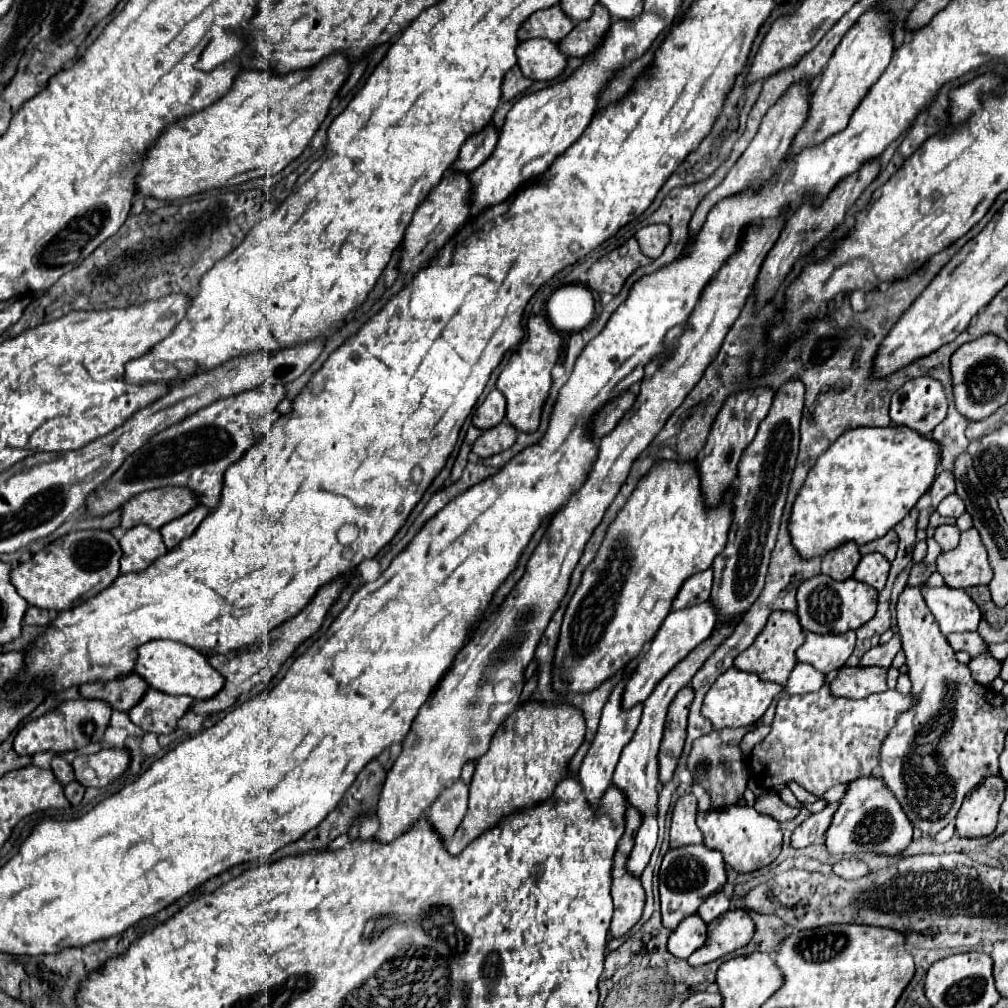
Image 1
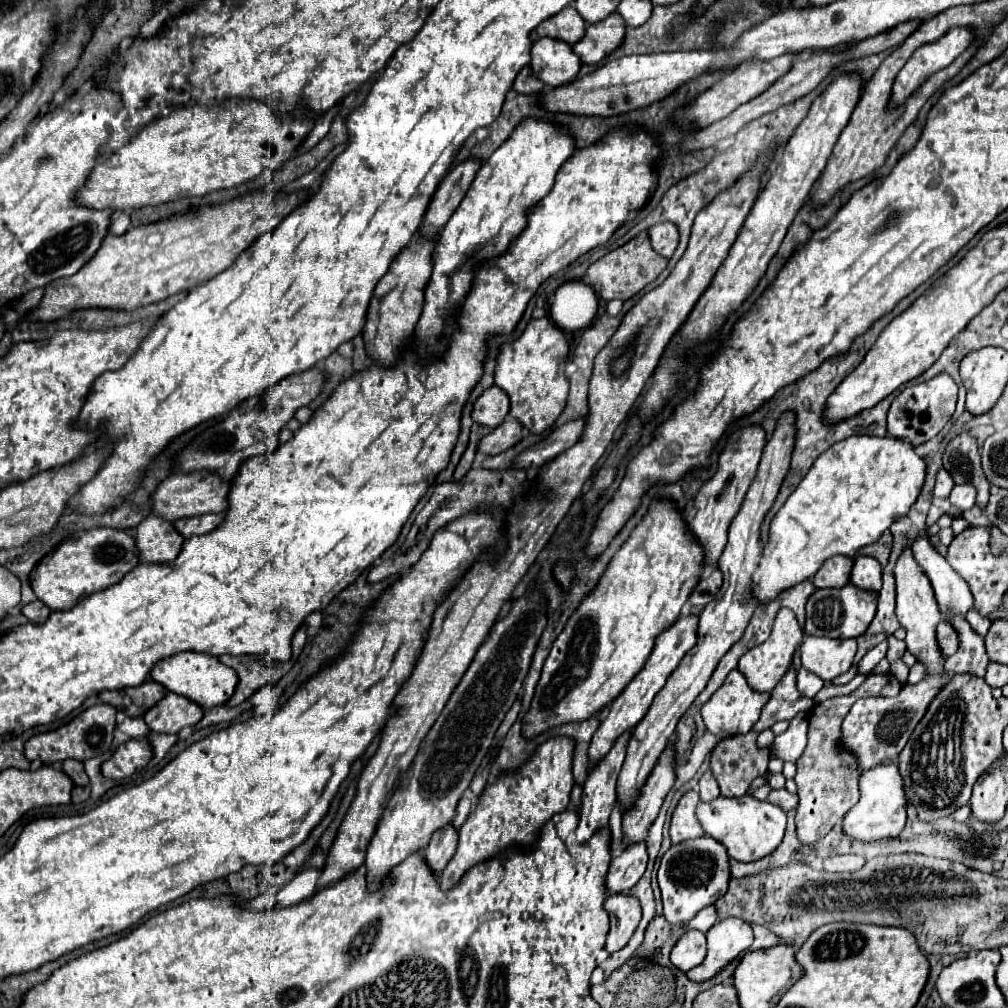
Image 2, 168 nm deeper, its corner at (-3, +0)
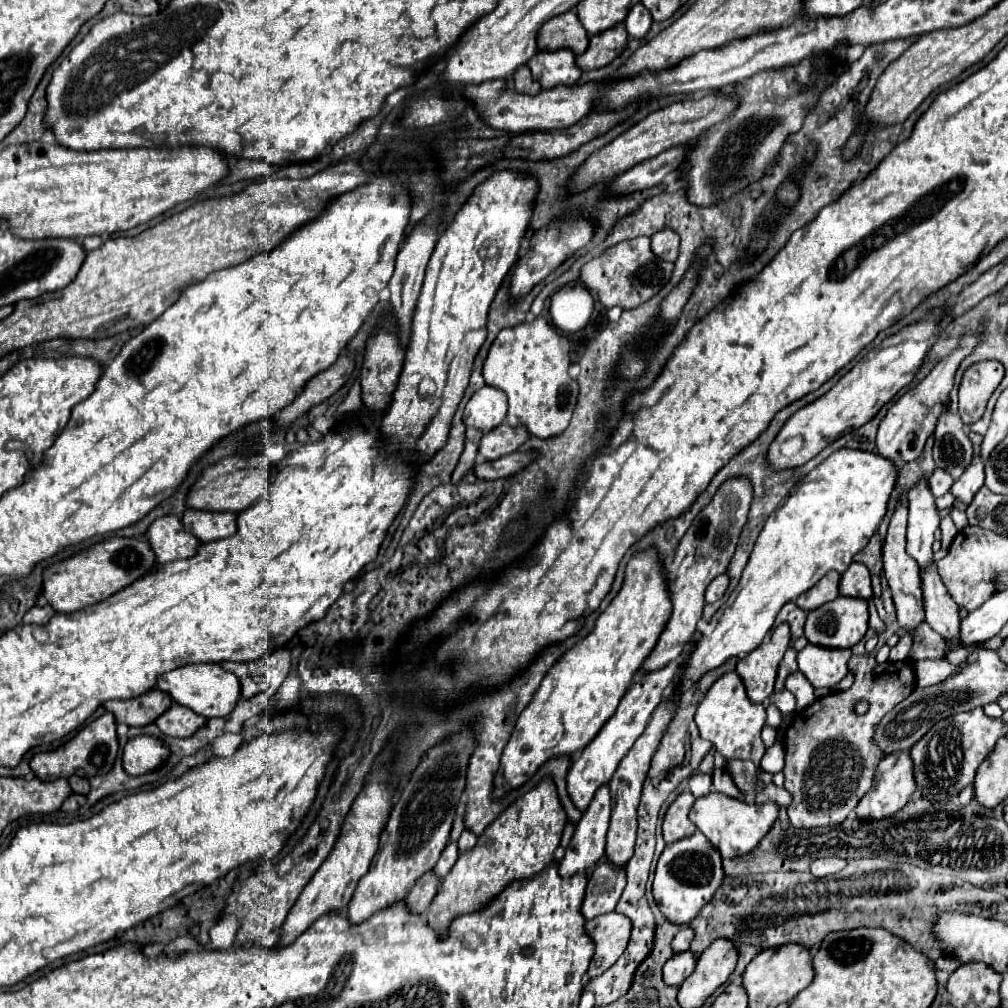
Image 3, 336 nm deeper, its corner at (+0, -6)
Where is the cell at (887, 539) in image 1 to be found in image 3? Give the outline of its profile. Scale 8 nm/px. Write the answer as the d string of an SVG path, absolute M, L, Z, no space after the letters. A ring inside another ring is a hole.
M875 534L867 548L863 548L857 556L855 556L855 562L861 562L869 568L871 572L871 578L873 578L873 594L877 596L881 592L881 568L883 568L883 562L881 562L881 544L879 544L879 534Z

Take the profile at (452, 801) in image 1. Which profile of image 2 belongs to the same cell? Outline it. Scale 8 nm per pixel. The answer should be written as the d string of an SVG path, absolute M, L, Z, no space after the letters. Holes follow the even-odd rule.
M452 824L444 826L432 836L432 842L424 848L424 862L434 874L440 874L444 866L452 860L452 854L456 852L458 832L452 828Z

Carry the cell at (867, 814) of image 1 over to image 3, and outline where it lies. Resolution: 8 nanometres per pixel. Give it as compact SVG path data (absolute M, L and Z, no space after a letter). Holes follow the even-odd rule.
M893 752L885 756L873 776L873 786L855 808L861 820L881 820L899 812L915 792L913 762L909 752Z

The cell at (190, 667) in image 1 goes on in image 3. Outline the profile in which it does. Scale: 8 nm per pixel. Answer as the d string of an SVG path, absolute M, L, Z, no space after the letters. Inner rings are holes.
M189 664L189 666L175 668L157 678L157 688L167 692L177 704L187 706L205 718L227 716L235 708L241 692L237 676L229 674L219 664Z

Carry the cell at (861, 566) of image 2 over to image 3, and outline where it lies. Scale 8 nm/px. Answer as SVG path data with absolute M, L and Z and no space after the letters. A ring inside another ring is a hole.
M853 562L845 570L845 574L841 576L839 594L841 596L857 596L857 598L865 598L865 600L869 600L873 596L871 574L869 574L869 570L867 570L865 564Z

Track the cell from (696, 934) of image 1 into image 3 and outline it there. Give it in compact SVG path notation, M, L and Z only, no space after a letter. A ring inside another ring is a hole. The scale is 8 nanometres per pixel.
M685 950L685 952L673 954L663 966L665 984L679 986L695 970L695 964L697 964L697 956L695 956L693 950Z

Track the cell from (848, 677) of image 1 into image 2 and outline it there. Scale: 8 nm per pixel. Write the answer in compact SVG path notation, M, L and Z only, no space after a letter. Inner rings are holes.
M892 672L886 674L870 674L852 694L836 696L826 702L816 704L808 712L808 744L798 758L798 772L794 776L798 786L798 808L796 808L796 830L802 842L818 842L828 834L838 820L846 816L846 812L858 802L858 760L852 752L844 750L842 740L842 720L850 712L852 704L866 696L898 696L902 684L896 680Z

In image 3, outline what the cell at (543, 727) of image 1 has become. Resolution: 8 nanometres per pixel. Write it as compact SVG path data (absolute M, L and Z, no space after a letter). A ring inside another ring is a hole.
M541 780L533 790L507 806L501 816L497 816L497 820L493 820L493 824L481 832L471 850L461 852L429 906L427 922L441 930L455 916L473 912L487 904L509 882L541 872L553 860L553 854L559 848L565 822L565 810L557 800L553 780Z

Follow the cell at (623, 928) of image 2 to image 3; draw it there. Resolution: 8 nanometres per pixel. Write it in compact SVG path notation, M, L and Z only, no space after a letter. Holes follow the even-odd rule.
M607 912L605 916L597 916L597 920L587 920L585 930L595 940L597 948L587 972L589 978L593 978L603 974L625 952L631 924L627 916L621 916L619 912Z

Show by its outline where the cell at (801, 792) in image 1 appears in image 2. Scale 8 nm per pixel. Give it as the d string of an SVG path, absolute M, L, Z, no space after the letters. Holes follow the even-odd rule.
M802 712L790 720L790 728L784 734L776 736L774 754L780 760L796 762L806 748L806 734L808 734L808 722L806 722L806 714Z

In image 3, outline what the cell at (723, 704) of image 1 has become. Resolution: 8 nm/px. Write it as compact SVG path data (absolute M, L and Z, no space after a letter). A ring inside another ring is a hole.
M737 672L723 674L705 694L695 712L695 724L705 740L709 740L725 760L751 760L760 770L765 746L761 742L761 728L765 724L765 706L747 698L743 680Z

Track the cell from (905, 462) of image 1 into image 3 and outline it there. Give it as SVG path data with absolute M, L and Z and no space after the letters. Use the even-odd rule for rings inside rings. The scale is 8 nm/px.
M859 448L835 450L809 472L797 484L797 490L793 488L783 500L779 510L767 518L737 588L715 612L711 622L703 626L697 648L685 662L681 686L687 680L699 680L703 672L721 666L731 656L743 656L755 650L771 630L785 602L797 600L797 596L815 586L827 570L843 574L853 562L853 556L863 550L879 530L897 478L897 466L891 460Z

